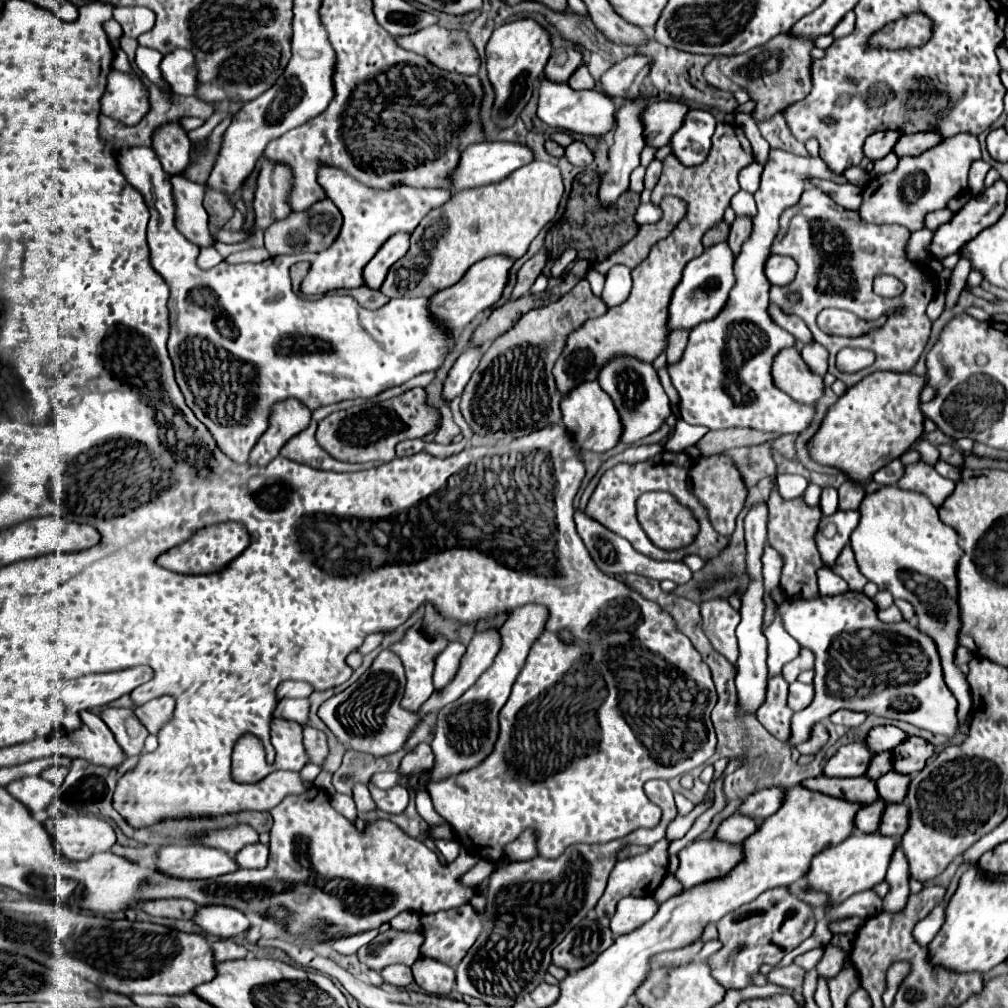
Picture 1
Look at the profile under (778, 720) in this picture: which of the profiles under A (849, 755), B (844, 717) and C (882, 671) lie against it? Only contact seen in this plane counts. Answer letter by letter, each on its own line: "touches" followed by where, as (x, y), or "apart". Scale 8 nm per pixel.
A: apart
B: apart
C: touches (790, 727)

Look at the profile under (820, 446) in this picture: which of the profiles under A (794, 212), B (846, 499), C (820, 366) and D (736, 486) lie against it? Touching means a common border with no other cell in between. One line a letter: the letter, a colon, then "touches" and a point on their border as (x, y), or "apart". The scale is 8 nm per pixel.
A: touches (879, 370)
B: touches (857, 481)
C: apart
D: apart

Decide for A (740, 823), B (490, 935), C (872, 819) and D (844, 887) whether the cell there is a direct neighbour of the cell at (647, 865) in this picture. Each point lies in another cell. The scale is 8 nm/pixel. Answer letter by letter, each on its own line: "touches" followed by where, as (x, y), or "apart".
A: apart
B: touches (606, 885)
C: apart
D: apart

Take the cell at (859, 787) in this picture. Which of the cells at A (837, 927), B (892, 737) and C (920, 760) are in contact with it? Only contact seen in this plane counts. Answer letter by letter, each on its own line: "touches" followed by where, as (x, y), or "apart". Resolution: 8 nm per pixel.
A: apart
B: apart
C: apart

